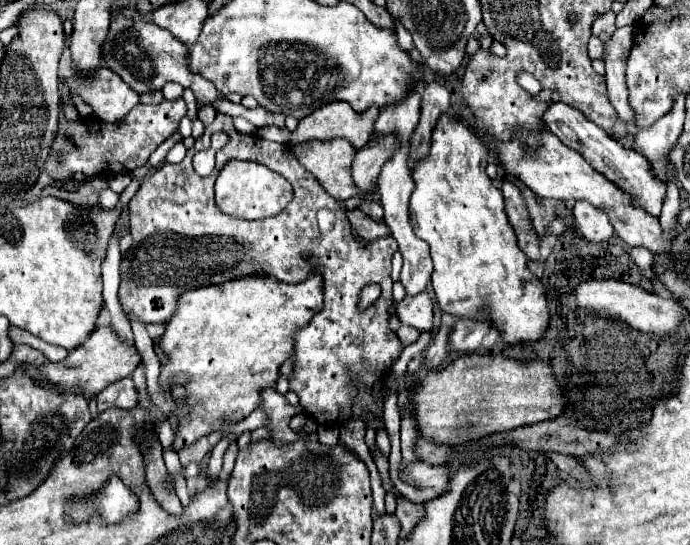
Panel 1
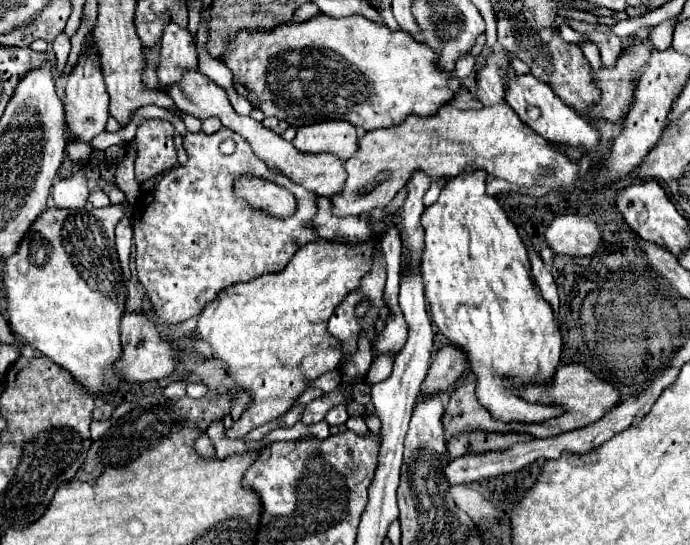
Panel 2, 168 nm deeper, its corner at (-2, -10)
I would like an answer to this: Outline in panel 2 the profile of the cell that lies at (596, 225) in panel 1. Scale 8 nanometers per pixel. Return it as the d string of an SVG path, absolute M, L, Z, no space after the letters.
M560 215L546 229L546 241L556 253L586 257L592 255L602 241L600 227L586 215Z

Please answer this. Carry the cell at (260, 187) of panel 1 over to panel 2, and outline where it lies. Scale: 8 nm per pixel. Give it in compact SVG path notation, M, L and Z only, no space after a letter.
M240 175L234 179L234 195L244 199L254 211L262 211L274 219L288 219L296 213L296 197L284 187L262 177Z

